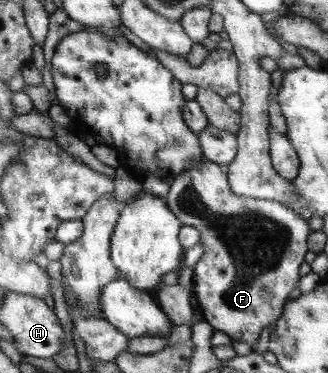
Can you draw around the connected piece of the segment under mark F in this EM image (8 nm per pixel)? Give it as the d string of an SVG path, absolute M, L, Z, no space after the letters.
M205 157L188 170L181 171L173 179L169 194L162 199L184 225L195 227L201 233L199 244L204 245L206 253L194 266L194 293L199 300L202 319L215 331L226 333L232 342L247 343L252 348L262 329L281 317L290 292L302 276L301 265L309 251L306 241L312 232L308 220L278 201L234 196L227 171Z

